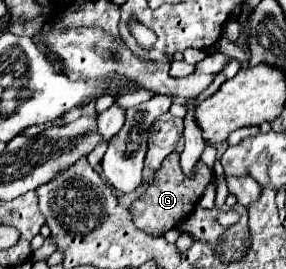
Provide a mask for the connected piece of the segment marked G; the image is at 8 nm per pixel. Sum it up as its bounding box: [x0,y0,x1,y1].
[130,152,214,236]

